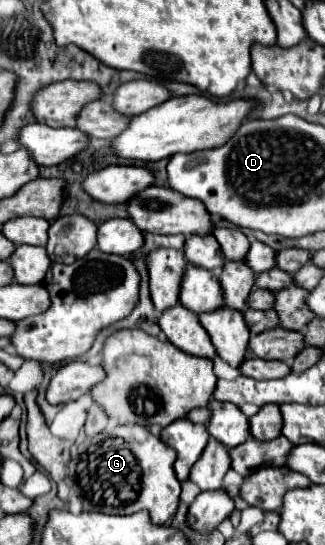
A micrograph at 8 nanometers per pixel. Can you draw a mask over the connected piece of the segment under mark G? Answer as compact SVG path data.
M120 426L116 430L98 434L72 450L70 466L76 468L70 472L70 484L72 490L78 494L78 498L82 500L84 510L96 510L106 514L134 514L146 508L150 512L152 524L162 526L176 514L180 502L180 482L172 470L174 460L176 460L176 452L170 446L164 446L164 442L152 436L146 428L132 426L130 434L124 438L124 426Z

